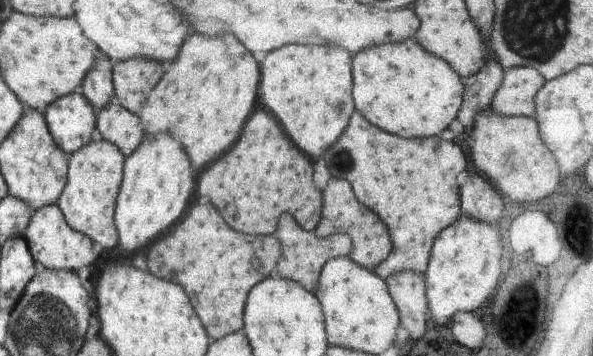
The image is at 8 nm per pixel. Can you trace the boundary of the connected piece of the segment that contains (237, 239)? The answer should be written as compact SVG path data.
M199 204L177 224L175 232L149 248L147 266L153 276L185 288L209 338L219 340L243 329L243 302L249 290L273 275L279 258L281 245L276 236L263 238L235 232L211 204Z

